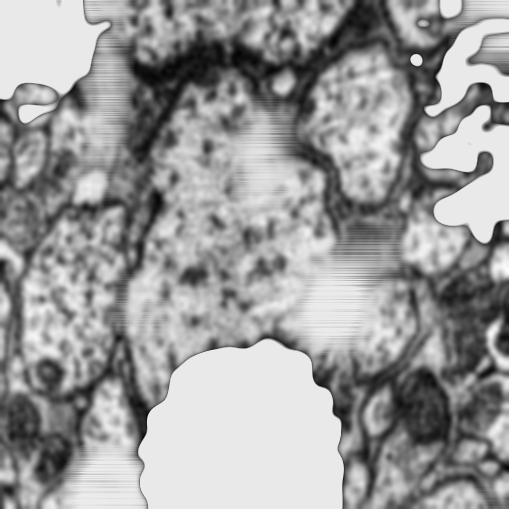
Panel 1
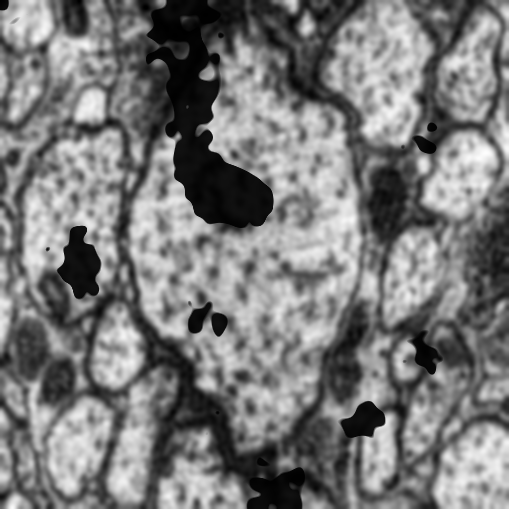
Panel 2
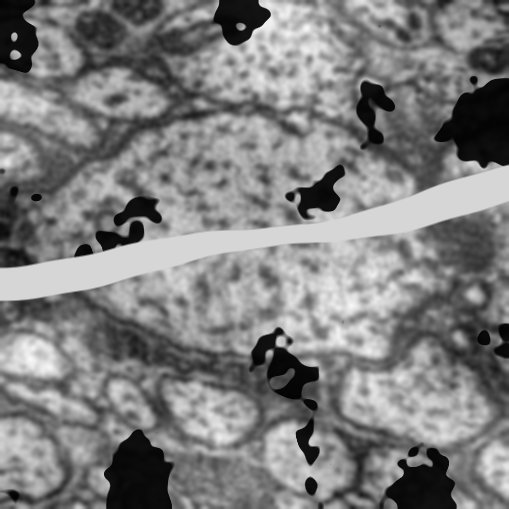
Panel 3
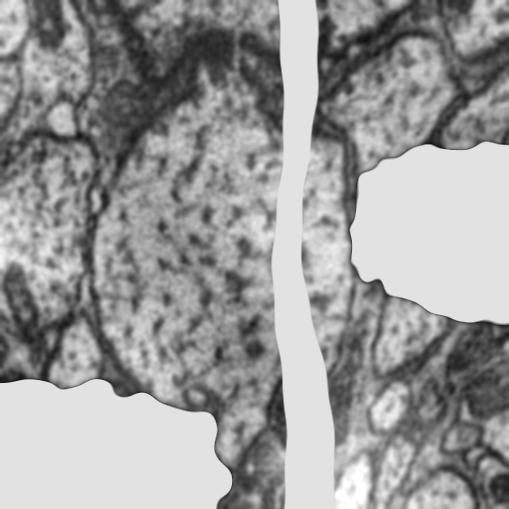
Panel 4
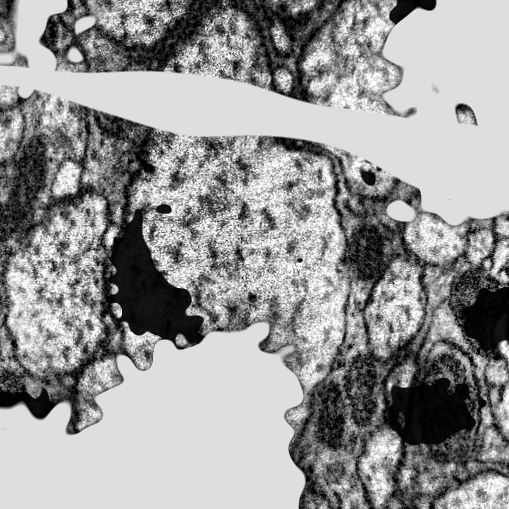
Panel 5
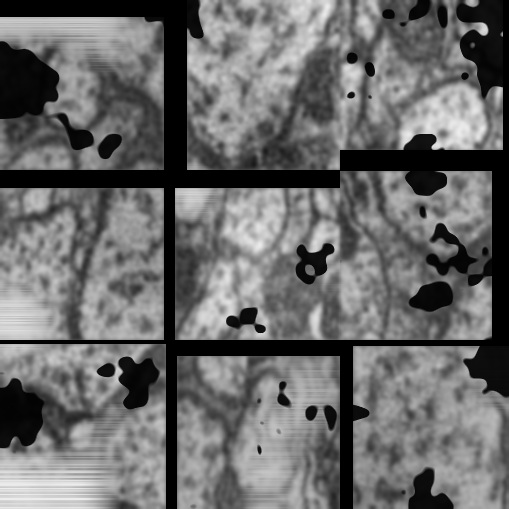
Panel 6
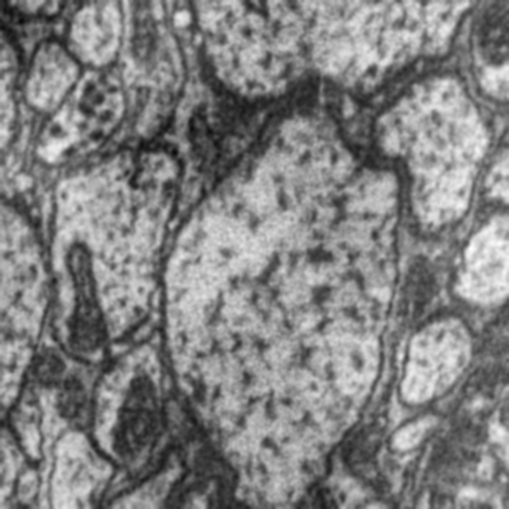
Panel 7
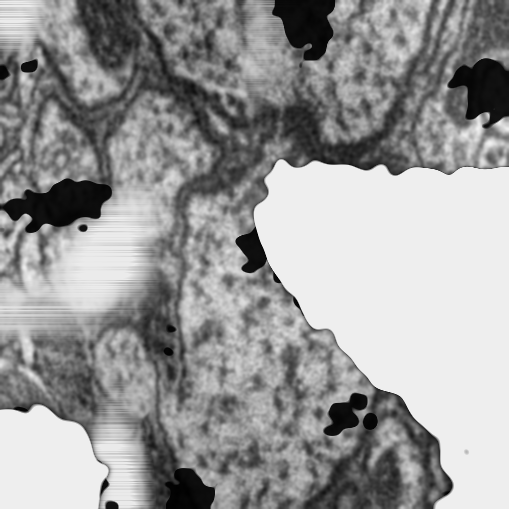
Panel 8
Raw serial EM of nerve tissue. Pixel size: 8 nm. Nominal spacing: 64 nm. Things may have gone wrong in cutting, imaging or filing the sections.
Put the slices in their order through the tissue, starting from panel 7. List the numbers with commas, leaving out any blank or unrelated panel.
7, 8, 3, 4, 2, 1, 6, 5

